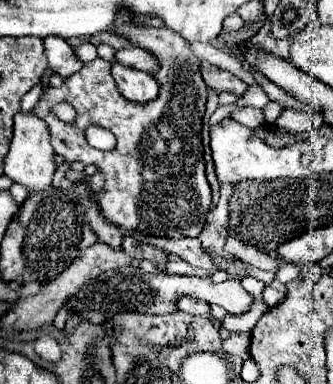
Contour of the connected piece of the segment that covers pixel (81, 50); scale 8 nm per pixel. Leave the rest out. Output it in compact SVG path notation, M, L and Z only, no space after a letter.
M89 42L75 46L73 52L75 52L75 56L77 56L81 62L91 62L91 60L97 58L97 50L95 50L95 46L89 44Z

